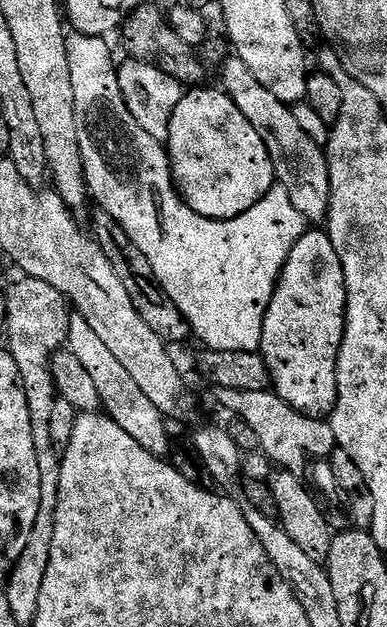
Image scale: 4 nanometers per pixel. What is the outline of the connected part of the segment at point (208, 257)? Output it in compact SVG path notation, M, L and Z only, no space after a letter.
M71 32L67 35L69 76L73 76L73 104L77 108L77 137L81 140L81 158L85 164L85 176L90 197L93 199L94 205L109 212L109 216L113 216L113 220L117 220L117 224L121 224L121 228L125 228L129 240L133 240L133 244L137 244L137 248L141 248L141 252L149 260L149 264L153 264L155 281L167 293L169 300L173 300L173 304L177 304L177 308L185 316L190 333L194 337L196 334L204 342L202 345L206 349L220 350L221 352L256 352L261 344L261 328L265 324L265 312L269 308L269 300L273 296L275 285L279 283L279 273L283 270L289 252L293 252L293 244L297 244L297 240L301 240L301 236L307 233L309 223L305 216L294 208L289 193L280 184L272 186L271 191L260 202L253 204L253 208L249 208L249 212L224 222L193 212L193 208L187 206L186 202L180 198L179 191L175 189L175 182L171 178L171 159L167 156L164 143L153 140L153 136L149 136L149 132L145 132L141 128L141 124L137 124L137 120L133 120L133 112L129 112L129 108L125 104L125 96L119 87L117 58L111 55L107 42L106 37L98 38L78 32Z

